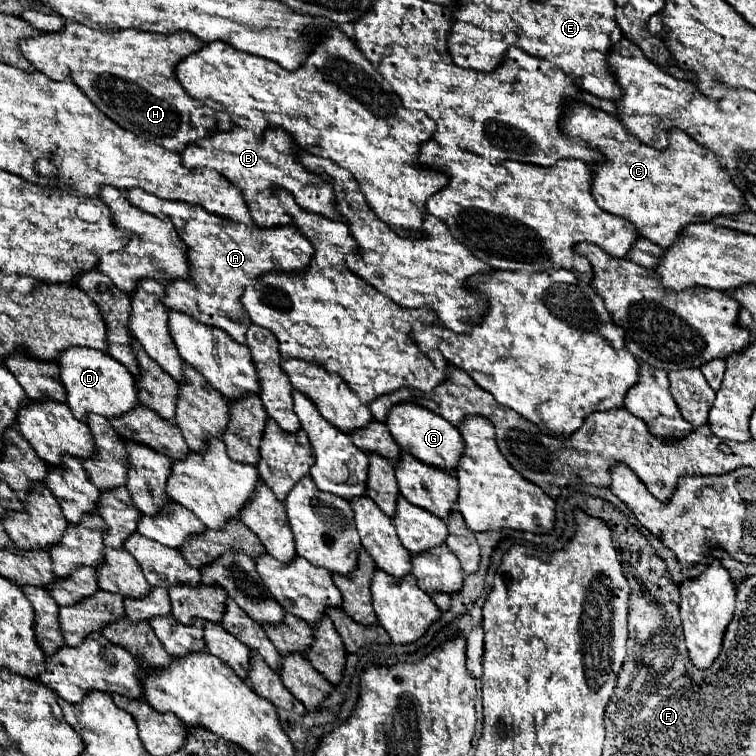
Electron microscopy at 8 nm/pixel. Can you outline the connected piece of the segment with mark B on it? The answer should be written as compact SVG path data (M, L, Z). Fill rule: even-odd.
M234 125L230 131L218 131L212 133L192 145L188 145L182 151L182 163L188 169L194 167L208 167L224 175L230 183L240 187L244 201L248 203L248 213L252 215L252 221L258 227L278 227L278 225L290 225L292 219L286 215L286 211L280 207L278 199L272 195L272 187L282 187L288 193L294 195L296 203L308 211L322 213L328 219L344 221L332 207L334 207L334 191L328 183L324 183L320 177L306 173L306 169L298 163L294 155L294 141L286 131L280 131L280 127L268 127L262 137L256 137L254 131L246 131L238 125Z

